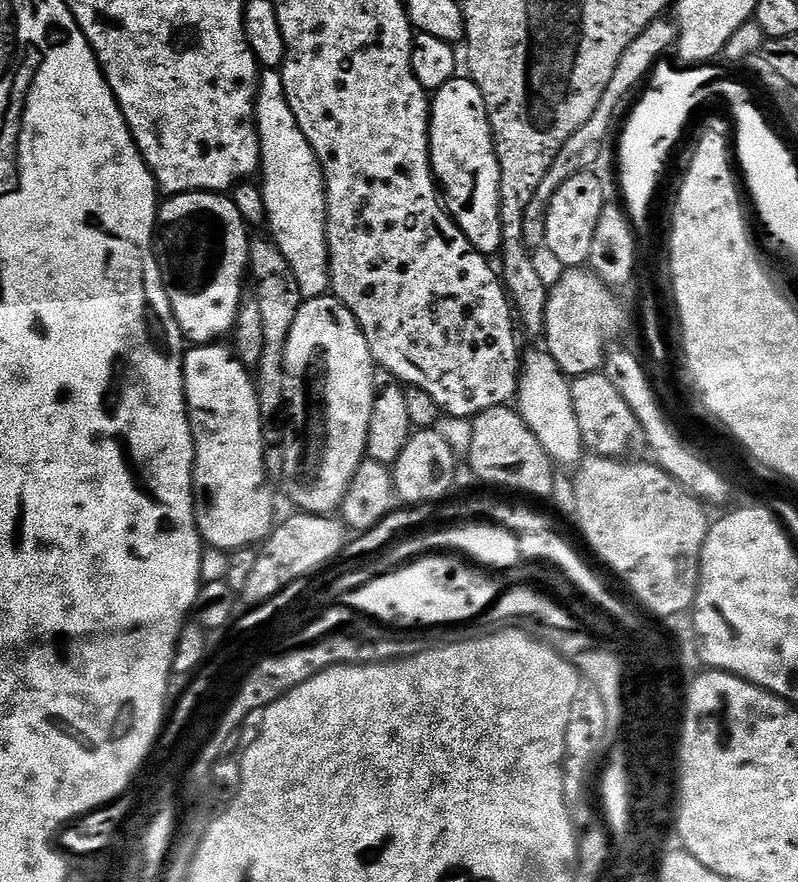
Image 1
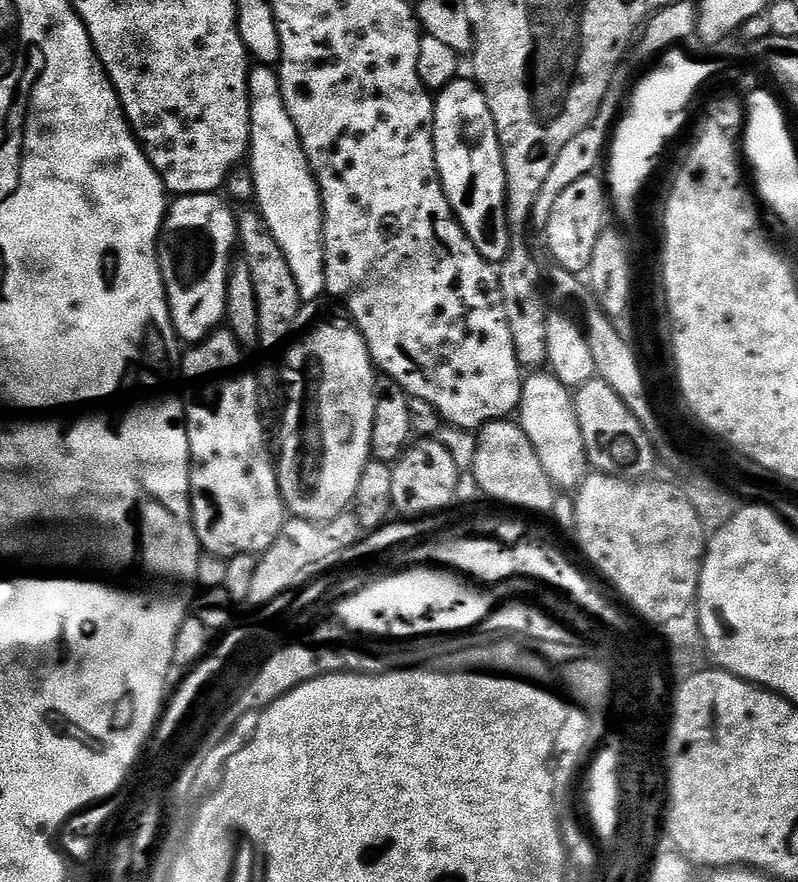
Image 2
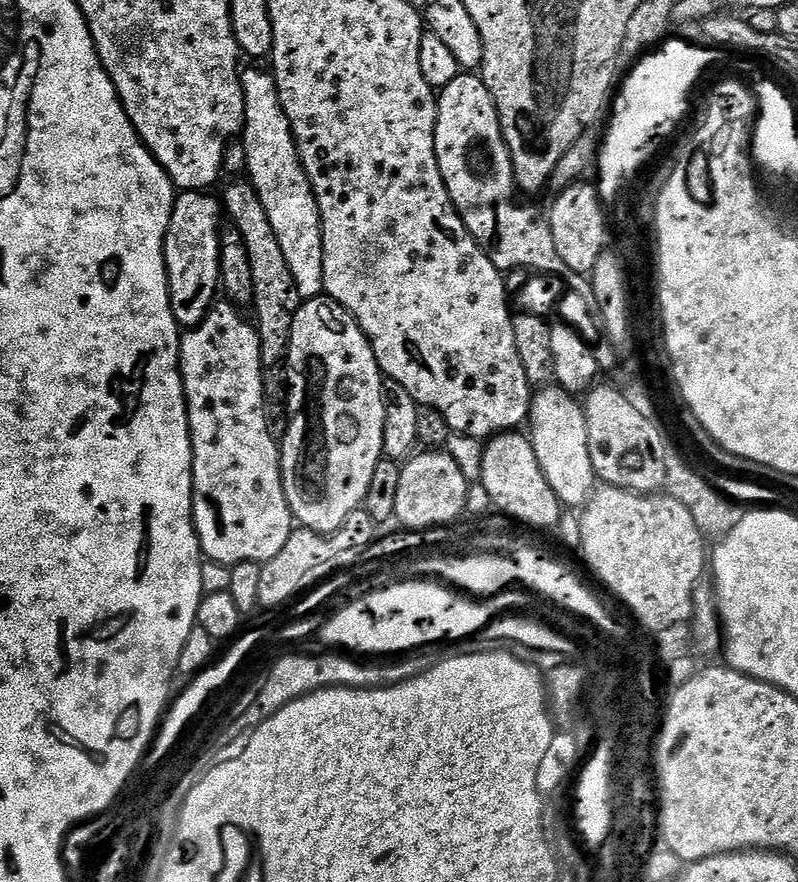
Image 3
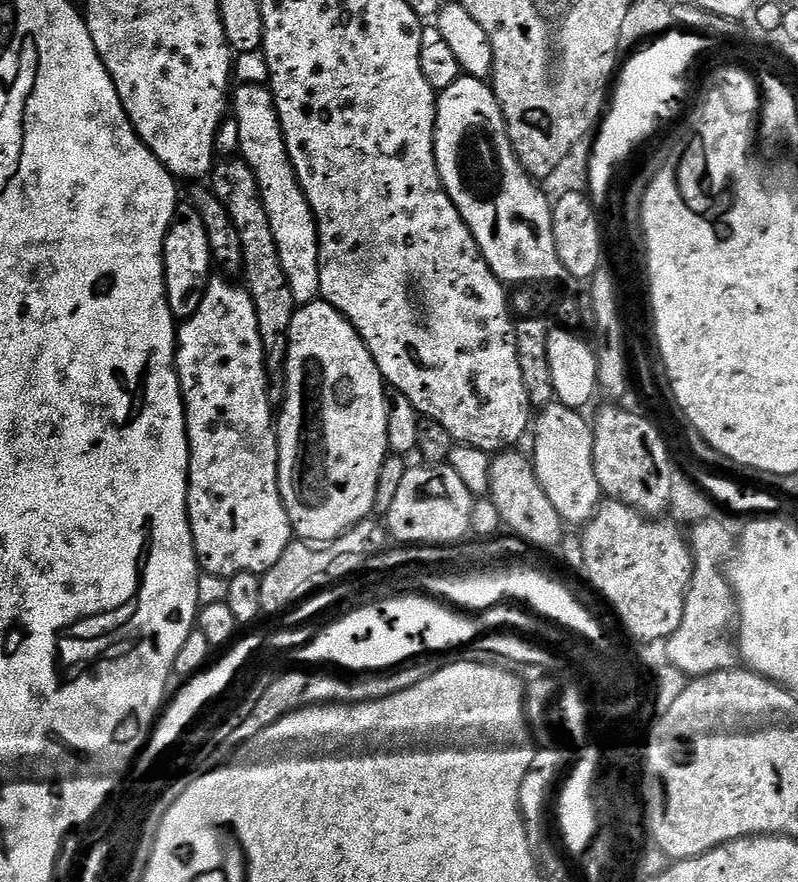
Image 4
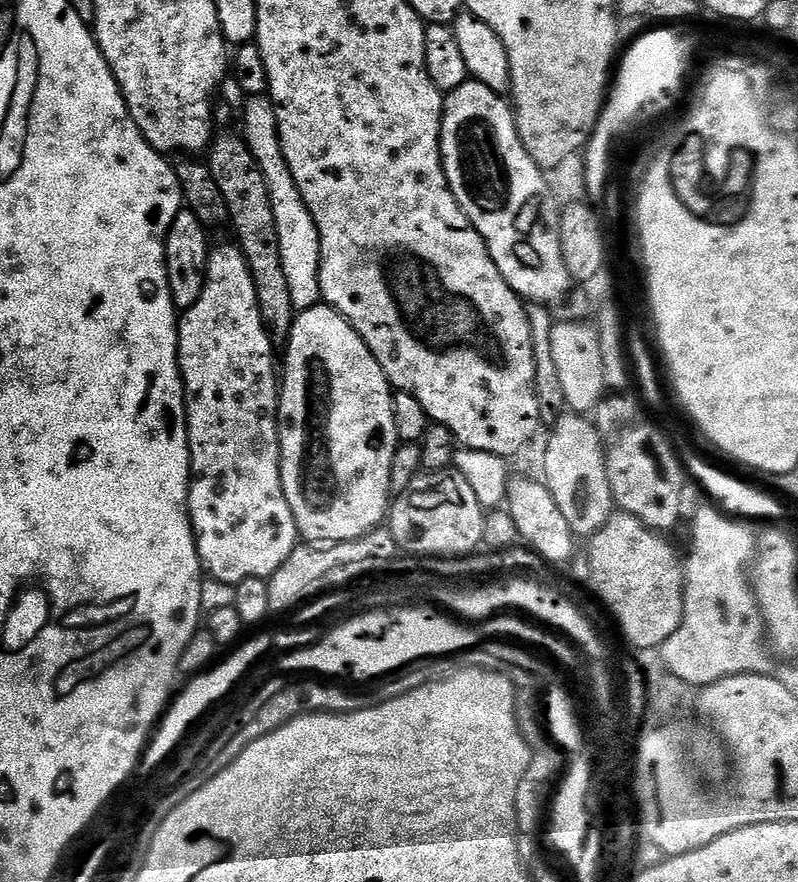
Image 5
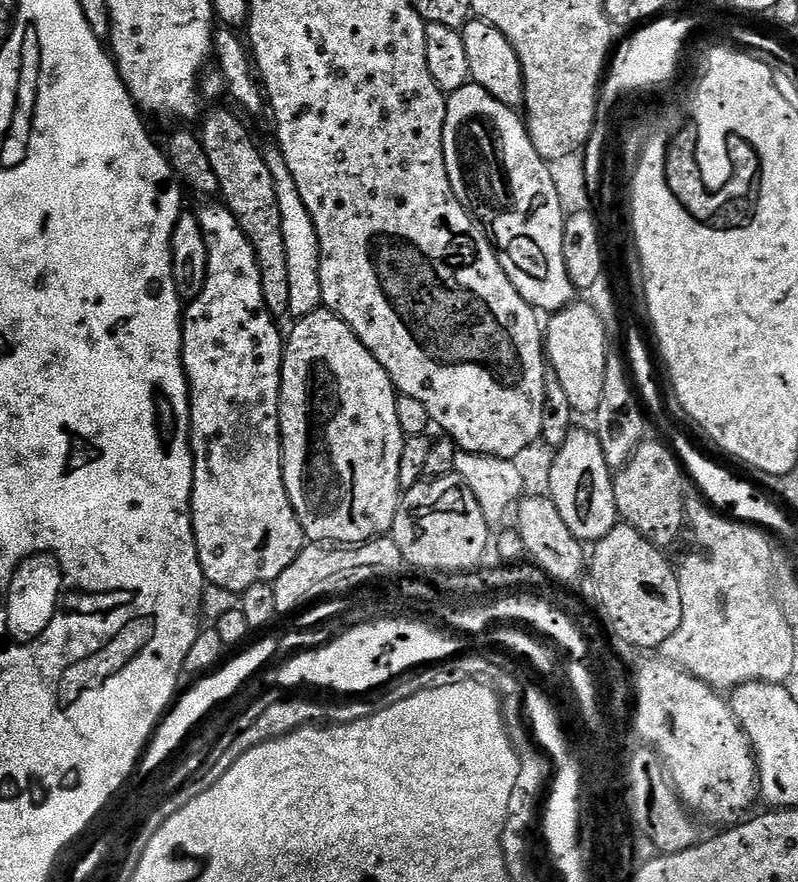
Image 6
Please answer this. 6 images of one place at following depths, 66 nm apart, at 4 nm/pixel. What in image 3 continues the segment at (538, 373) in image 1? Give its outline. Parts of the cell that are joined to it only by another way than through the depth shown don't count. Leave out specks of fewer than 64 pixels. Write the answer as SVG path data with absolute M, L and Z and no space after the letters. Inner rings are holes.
M559 386L541 387L532 397L531 424L530 439L534 454L538 454L542 474L546 474L546 482L550 482L565 509L583 509L598 487L598 477L590 460L583 403Z

